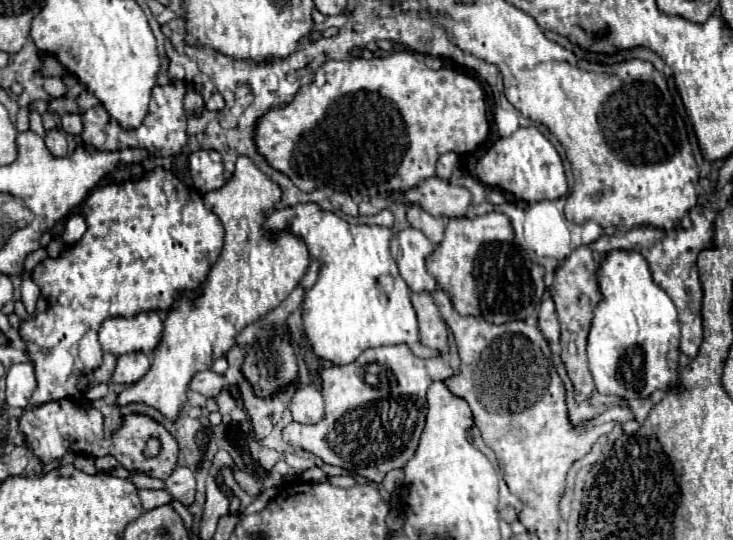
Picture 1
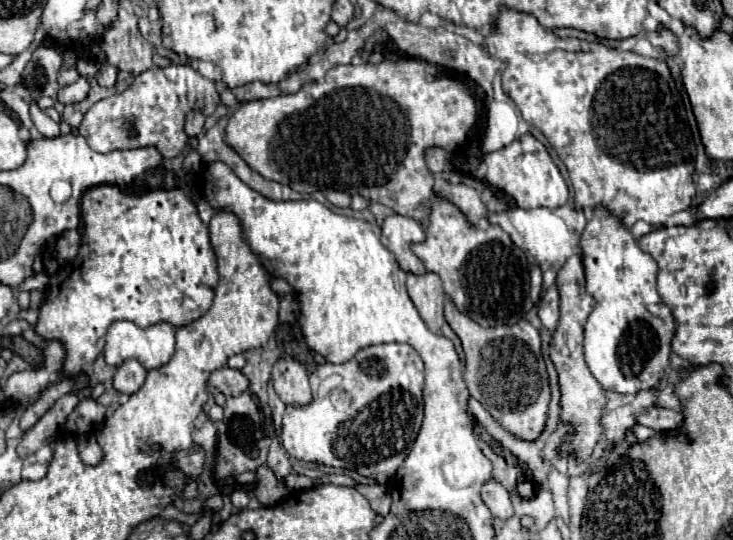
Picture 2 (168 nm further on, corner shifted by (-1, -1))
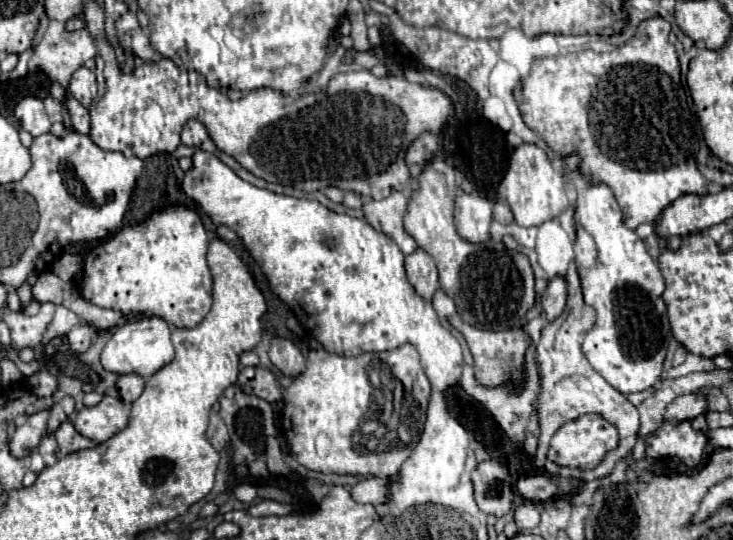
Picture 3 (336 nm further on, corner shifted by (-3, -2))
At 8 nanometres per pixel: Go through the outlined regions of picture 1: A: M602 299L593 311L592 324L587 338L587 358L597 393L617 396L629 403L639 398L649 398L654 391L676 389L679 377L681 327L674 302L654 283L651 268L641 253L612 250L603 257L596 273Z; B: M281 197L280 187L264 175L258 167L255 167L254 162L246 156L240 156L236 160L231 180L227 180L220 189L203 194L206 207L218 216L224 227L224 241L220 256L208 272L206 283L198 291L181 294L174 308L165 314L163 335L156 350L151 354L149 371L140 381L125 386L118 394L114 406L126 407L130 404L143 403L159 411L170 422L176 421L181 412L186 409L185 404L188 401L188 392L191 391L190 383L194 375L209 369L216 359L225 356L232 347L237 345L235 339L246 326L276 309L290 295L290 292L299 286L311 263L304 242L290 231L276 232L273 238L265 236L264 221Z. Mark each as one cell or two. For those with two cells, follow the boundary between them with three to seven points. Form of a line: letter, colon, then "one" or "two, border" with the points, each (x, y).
A: one
B: one

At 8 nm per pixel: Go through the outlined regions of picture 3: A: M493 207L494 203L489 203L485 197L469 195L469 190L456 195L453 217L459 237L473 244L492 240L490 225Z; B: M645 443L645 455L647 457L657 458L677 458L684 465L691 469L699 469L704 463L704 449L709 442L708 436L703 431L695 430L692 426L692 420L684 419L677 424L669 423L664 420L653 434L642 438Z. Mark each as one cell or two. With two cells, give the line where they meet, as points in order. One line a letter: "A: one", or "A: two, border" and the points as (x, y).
A: one
B: one

